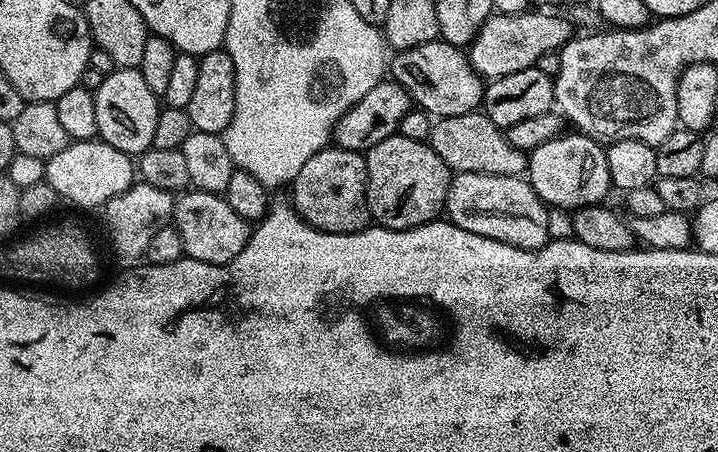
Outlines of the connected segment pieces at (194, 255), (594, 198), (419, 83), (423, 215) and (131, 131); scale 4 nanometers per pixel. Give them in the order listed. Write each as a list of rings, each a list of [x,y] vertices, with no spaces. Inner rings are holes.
[[[188,190],[175,201],[174,204],[174,226],[182,238],[184,256],[190,260],[201,260],[211,264],[228,264],[235,256],[242,254],[250,235],[249,221],[242,218],[242,214],[226,202],[223,195],[218,192],[202,192],[199,190]]]
[[[575,130],[550,138],[550,142],[542,142],[534,151],[527,153],[528,171],[526,179],[532,189],[549,208],[566,208],[575,210],[604,204],[608,192],[613,191],[610,182],[610,166],[606,166],[606,148],[597,144]]]
[[[445,40],[422,42],[422,46],[401,48],[391,57],[390,76],[410,94],[413,105],[433,118],[454,118],[481,107],[485,81],[473,70],[464,48],[455,48]]]
[[[397,134],[369,148],[366,159],[368,214],[379,227],[401,232],[430,224],[444,212],[448,183],[452,181],[453,173],[446,162],[434,154],[431,143]]]
[[[117,68],[114,74],[104,78],[95,94],[99,139],[132,158],[147,152],[154,142],[154,126],[158,126],[162,104],[157,93],[146,86],[146,78],[142,78],[139,68]]]

